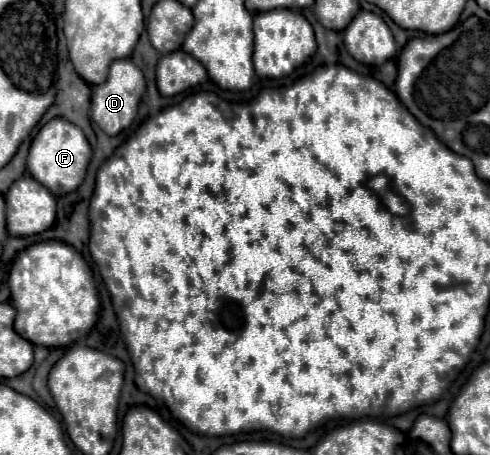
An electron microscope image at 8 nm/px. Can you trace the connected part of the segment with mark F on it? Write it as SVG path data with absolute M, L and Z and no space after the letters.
M58 117L58 119L48 121L34 137L34 141L30 145L26 167L28 167L28 173L32 177L36 177L36 181L40 181L54 195L66 195L66 193L72 193L78 189L78 179L80 179L80 183L84 181L90 155L92 155L92 149L84 137L84 133L70 121Z

